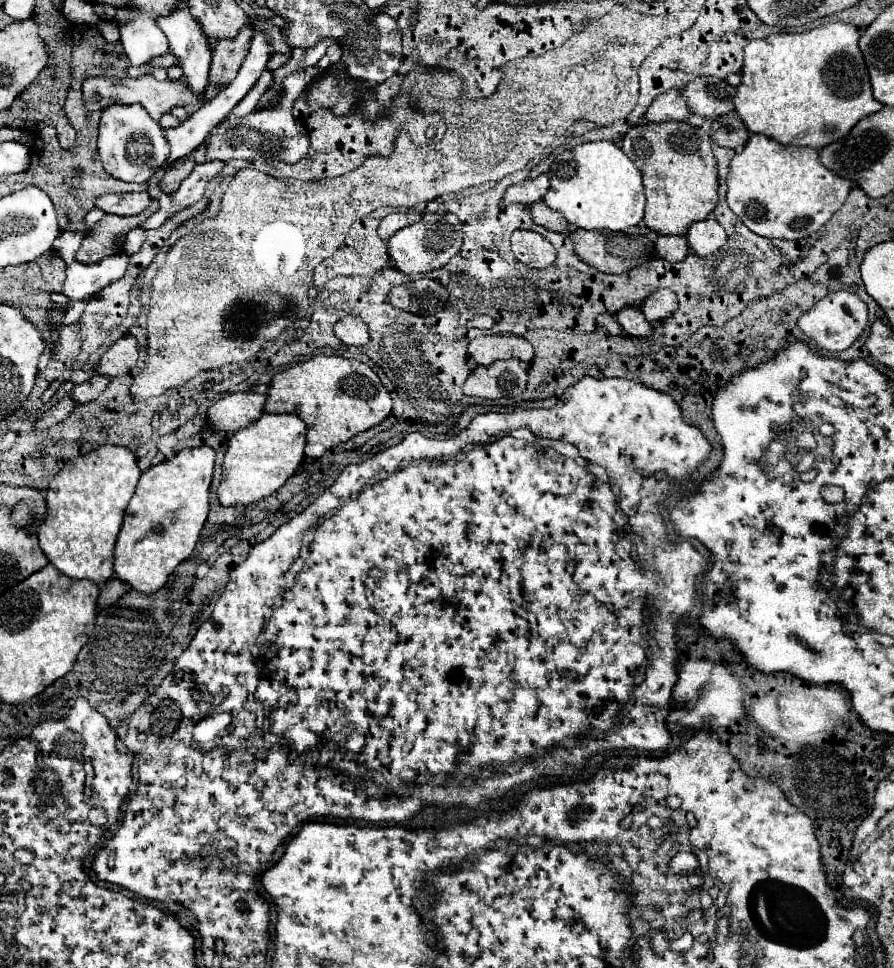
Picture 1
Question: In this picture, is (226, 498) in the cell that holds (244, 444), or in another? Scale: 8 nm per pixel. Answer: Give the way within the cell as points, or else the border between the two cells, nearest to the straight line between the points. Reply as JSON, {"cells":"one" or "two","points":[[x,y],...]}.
{"cells":"one","points":[[243,474]]}

